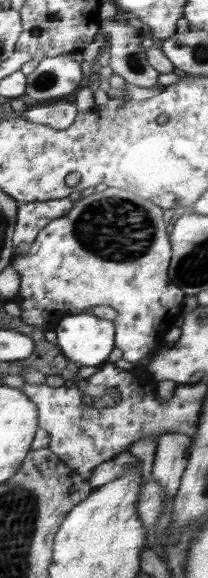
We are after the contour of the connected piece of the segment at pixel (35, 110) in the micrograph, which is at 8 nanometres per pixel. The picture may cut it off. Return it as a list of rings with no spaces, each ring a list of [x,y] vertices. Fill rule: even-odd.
[[[62,99],[61,102],[45,103],[45,106],[29,107],[19,114],[27,121],[45,124],[55,130],[69,128],[77,118],[77,104],[71,99]]]

